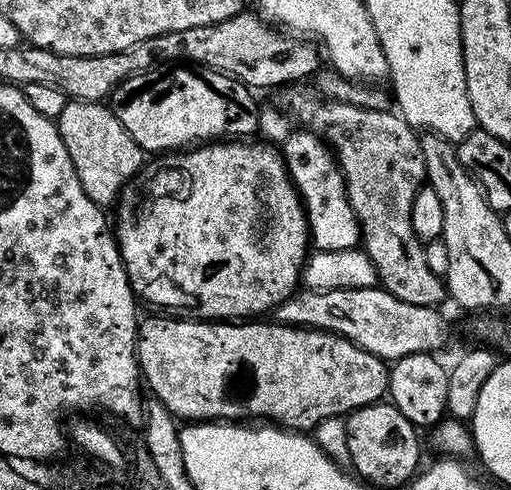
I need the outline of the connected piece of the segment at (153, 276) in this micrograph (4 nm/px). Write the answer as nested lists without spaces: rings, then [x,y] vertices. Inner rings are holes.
[[[215,140],[210,144],[199,144],[194,148],[184,149],[182,152],[167,152],[156,161],[160,162],[157,163],[152,170],[144,169],[142,171],[141,179],[143,178],[143,190],[149,197],[151,197],[151,210],[155,214],[134,214],[133,211],[127,210],[124,214],[119,214],[116,218],[113,218],[113,233],[115,241],[119,243],[119,254],[123,258],[127,279],[131,281],[131,291],[134,292],[136,299],[143,301],[144,298],[149,305],[155,306],[151,308],[158,308],[160,311],[166,312],[168,315],[181,318],[194,318],[196,320],[247,320],[252,316],[266,315],[263,314],[266,310],[274,311],[282,304],[282,302],[286,301],[287,298],[296,293],[297,287],[300,285],[303,277],[304,265],[309,257],[309,227],[307,225],[307,211],[303,208],[303,199],[299,197],[299,192],[295,188],[295,183],[291,181],[291,173],[287,171],[287,163],[281,153],[280,147],[267,140],[258,140],[259,142],[251,141],[255,140]]]

